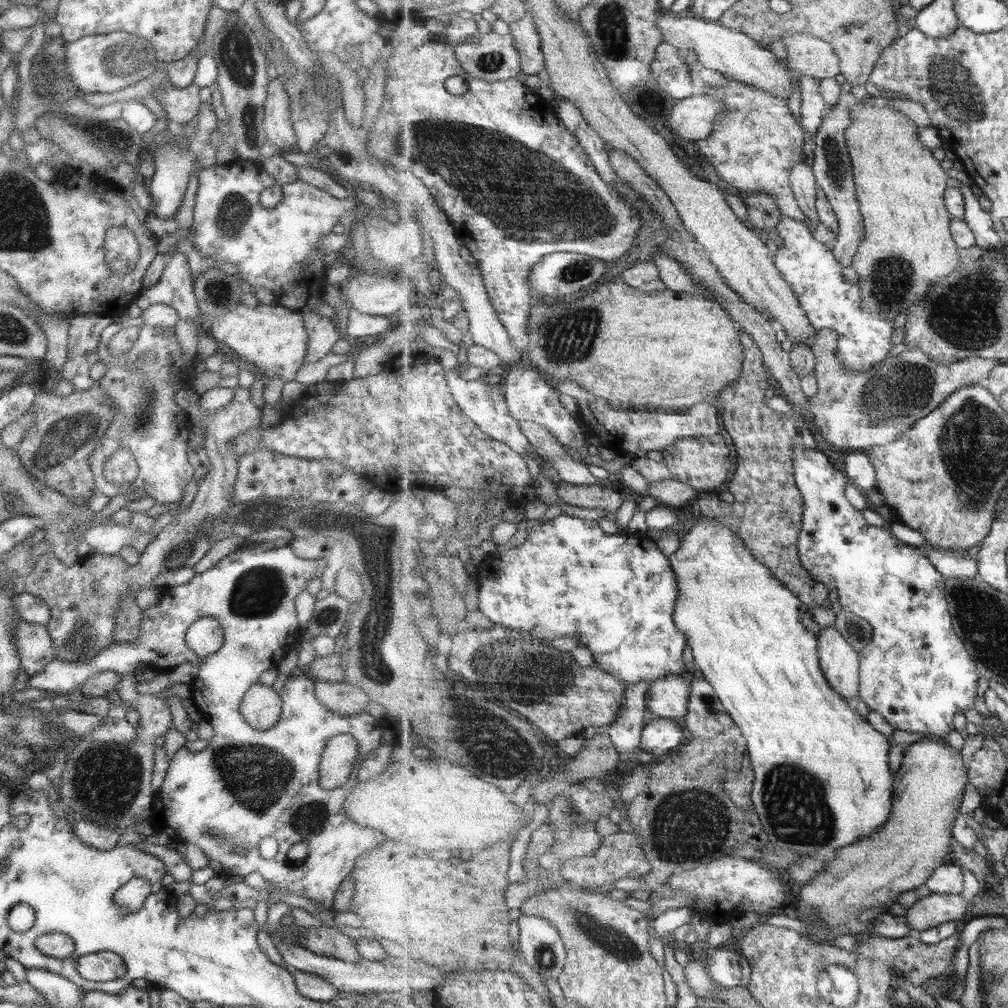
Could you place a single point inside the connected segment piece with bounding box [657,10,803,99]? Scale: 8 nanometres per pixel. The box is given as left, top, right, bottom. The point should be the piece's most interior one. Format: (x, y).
(734, 54)

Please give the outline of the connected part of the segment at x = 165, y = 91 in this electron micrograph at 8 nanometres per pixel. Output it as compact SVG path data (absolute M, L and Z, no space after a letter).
M193 84L181 89L167 86L154 95L164 110L168 122L183 126L196 118L201 103L197 96L198 90Z

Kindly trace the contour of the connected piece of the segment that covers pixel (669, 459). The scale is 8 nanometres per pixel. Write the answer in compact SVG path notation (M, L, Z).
M721 434L713 436L692 437L683 442L671 444L667 450L662 451L660 461L651 458L632 458L631 464L647 478L649 483L659 483L667 479L685 482L693 486L700 494L717 494L726 490L729 482L729 468L733 464L731 460L733 446L727 444L727 440Z

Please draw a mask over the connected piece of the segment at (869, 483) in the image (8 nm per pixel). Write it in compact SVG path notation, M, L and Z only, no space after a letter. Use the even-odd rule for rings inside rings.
M847 452L844 457L844 471L850 483L859 486L863 491L876 489L877 471L868 452Z

